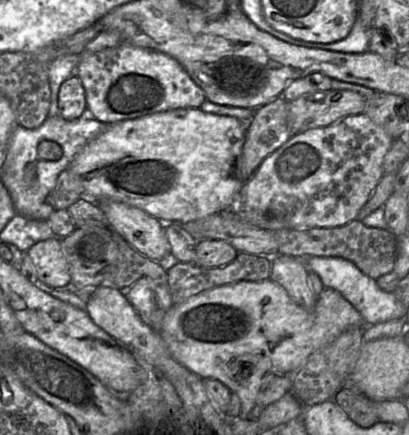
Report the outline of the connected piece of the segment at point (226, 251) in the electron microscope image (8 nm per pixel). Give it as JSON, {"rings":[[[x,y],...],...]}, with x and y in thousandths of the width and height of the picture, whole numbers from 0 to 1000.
{"rings":[[[487,552],[474,609],[489,616],[545,614],[570,602],[584,579],[545,552]]]}

